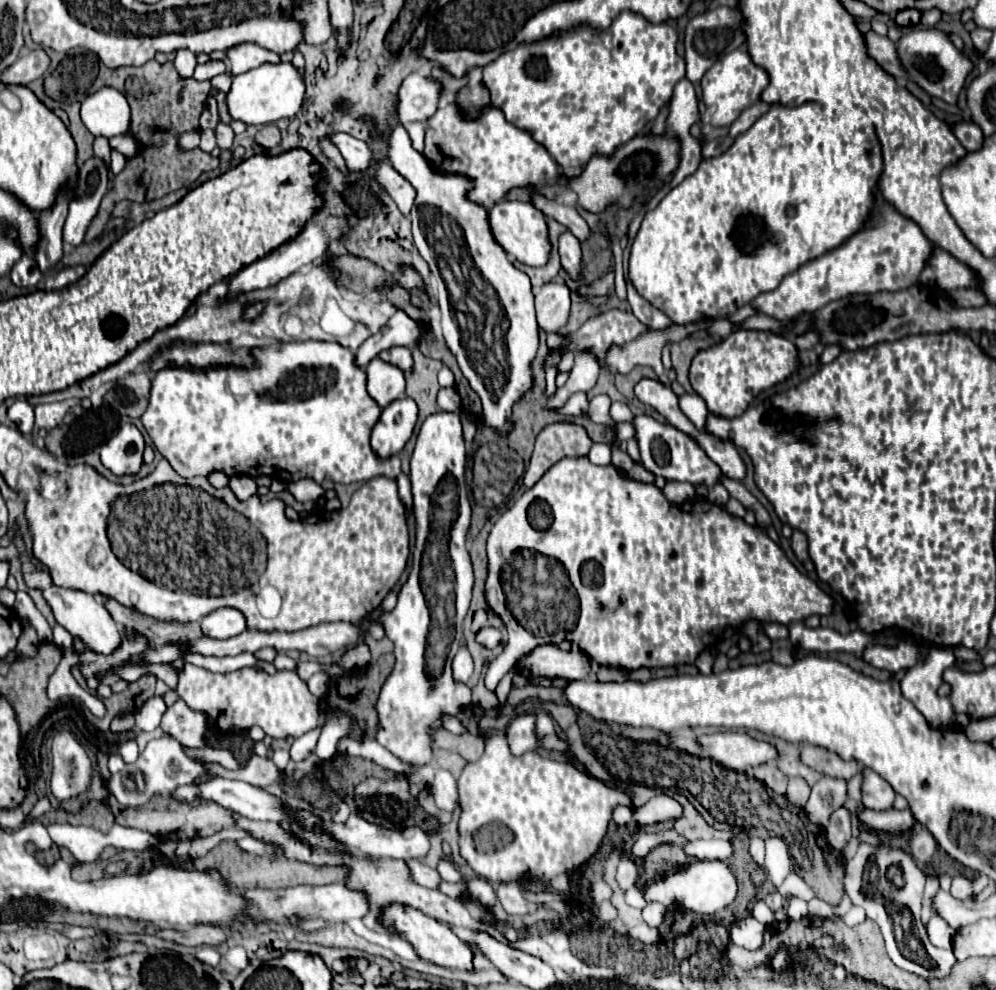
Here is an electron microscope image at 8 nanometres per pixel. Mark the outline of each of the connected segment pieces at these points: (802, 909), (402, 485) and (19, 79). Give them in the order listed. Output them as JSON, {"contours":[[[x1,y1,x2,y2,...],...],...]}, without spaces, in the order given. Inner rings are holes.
{"contours":[[[793,898,791,904,787,906,787,914,791,920,801,920,807,916,807,902,805,900,799,900,799,898]],[[405,474,397,476,397,484,399,484,399,498,405,504,405,508,413,508,413,496,411,496,411,480,409,480,409,476,405,476]],[[43,48,25,52,17,58,17,62,13,66,9,66,3,72,3,82,5,84,29,84,37,78,41,78,45,74,45,70,49,68,51,58,45,54]]]}

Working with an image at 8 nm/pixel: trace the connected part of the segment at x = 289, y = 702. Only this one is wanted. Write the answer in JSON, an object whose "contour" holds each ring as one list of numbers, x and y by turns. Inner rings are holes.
{"contour":[[185,664,183,672,179,672,179,686,177,694,187,702,193,710,203,710,209,714,209,724,215,732,229,732,229,730,247,730,251,726,261,726,267,736,285,738,285,736,303,736,305,732,321,726,321,712,319,712,319,698,313,696,307,684,291,670,277,670,275,674,267,674,265,670,257,668,241,668,227,674,213,674,205,668,197,668,193,664]]}

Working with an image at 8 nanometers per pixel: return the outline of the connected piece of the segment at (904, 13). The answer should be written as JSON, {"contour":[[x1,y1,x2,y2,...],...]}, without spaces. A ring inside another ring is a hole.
{"contour":[[901,10,901,12,897,12,895,22,903,28,913,28,919,24,919,18,921,18,921,14,917,10]]}

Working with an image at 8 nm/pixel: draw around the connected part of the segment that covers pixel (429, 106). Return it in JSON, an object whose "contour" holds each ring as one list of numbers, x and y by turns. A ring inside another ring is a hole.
{"contour":[[419,72,409,74,399,88,399,118,403,124,423,122,427,124,433,112,439,108,439,100,443,94,443,86,439,80,431,76,423,76]]}

